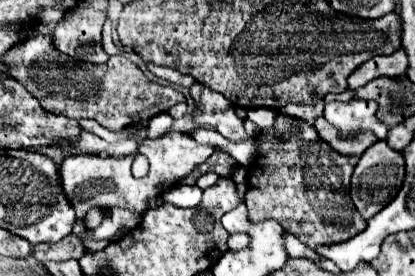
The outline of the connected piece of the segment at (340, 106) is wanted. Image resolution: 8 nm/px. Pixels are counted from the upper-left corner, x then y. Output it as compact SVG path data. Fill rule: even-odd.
M352 100L352 102L330 102L326 104L326 120L350 134L356 130L372 130L376 136L384 134L384 124L376 120L376 102Z

